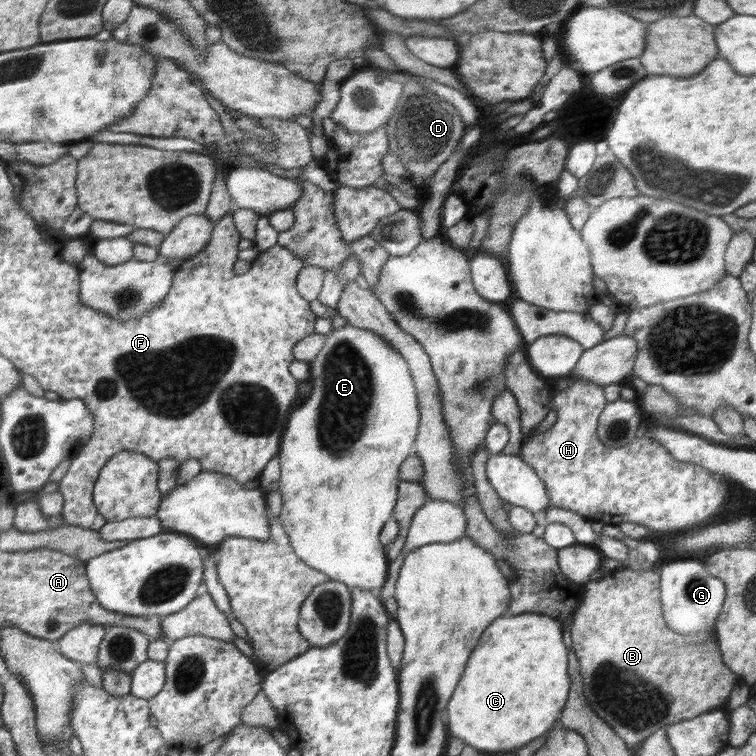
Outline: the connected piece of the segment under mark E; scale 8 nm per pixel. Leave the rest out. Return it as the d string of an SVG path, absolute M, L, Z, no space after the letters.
M346 324L339 329L333 329L327 335L326 342L314 360L309 363L310 377L312 380L312 389L310 394L300 402L294 410L290 412L286 428L282 433L279 453L277 458L280 460L281 478L277 491L281 495L282 508L277 515L279 519L276 524L282 526L290 540L290 546L300 560L303 560L308 566L323 572L330 579L337 580L346 584L350 588L365 589L372 592L374 589L382 589L386 585L388 578L388 558L386 558L385 546L380 542L379 536L382 528L393 517L394 507L398 497L398 488L401 484L399 480L399 471L404 460L412 454L414 441L418 432L420 411L417 405L417 396L415 384L410 376L408 364L396 352L388 340L380 338L378 334L370 330L356 328L352 324Z

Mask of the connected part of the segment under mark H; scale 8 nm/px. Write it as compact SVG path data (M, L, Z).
M573 380L562 390L554 391L550 400L551 409L556 410L556 422L548 431L532 432L523 439L519 455L523 462L545 483L550 502L556 508L570 510L591 522L620 526L623 523L641 525L650 532L676 532L695 529L708 522L724 507L728 497L728 486L719 474L712 473L698 464L690 464L673 458L669 451L648 432L643 437L635 437L623 447L606 447L598 439L598 420L607 405L603 387L594 382Z

